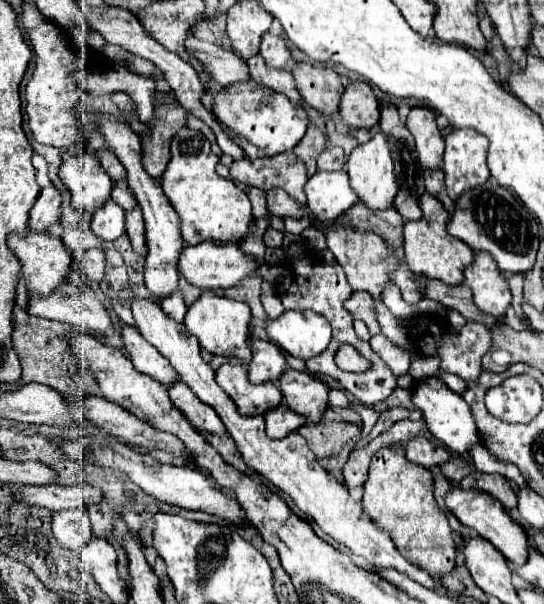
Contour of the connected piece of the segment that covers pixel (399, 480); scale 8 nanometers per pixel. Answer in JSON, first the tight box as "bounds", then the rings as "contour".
{"bounds":[362,444,456,578],"contour":[[[400,444],[380,448],[372,456],[370,474],[364,484],[362,504],[366,514],[384,530],[392,534],[396,548],[420,568],[428,570],[434,578],[452,572],[456,542],[446,514],[436,506],[432,494],[432,472],[406,460],[404,448]]]}

